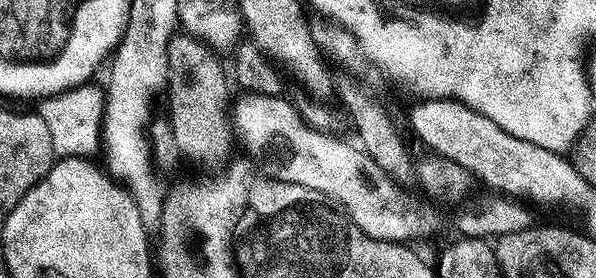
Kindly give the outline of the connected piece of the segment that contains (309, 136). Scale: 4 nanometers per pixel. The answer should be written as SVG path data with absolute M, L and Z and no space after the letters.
M256 96L248 100L233 107L232 122L235 127L250 126L252 148L262 158L261 165L271 178L319 190L376 240L410 244L413 238L426 238L437 228L438 214L430 207L433 205L417 193L401 190L398 187L401 185L379 168L363 149L349 146L338 138L329 138L326 135L329 133L319 129L309 130L282 96Z

